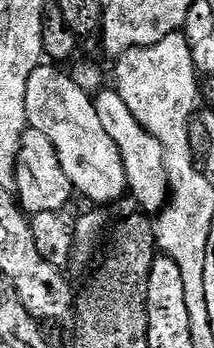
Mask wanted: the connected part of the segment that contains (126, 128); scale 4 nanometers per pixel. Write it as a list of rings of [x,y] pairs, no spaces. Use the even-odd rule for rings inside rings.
[[[114,89],[99,91],[94,96],[93,102],[97,116],[101,119],[102,128],[109,133],[109,137],[120,150],[130,198],[135,198],[144,207],[140,207],[144,212],[158,213],[162,211],[167,206],[169,188],[166,173],[163,171],[161,145],[138,123],[137,118],[133,117],[133,113],[129,111],[128,106]]]

